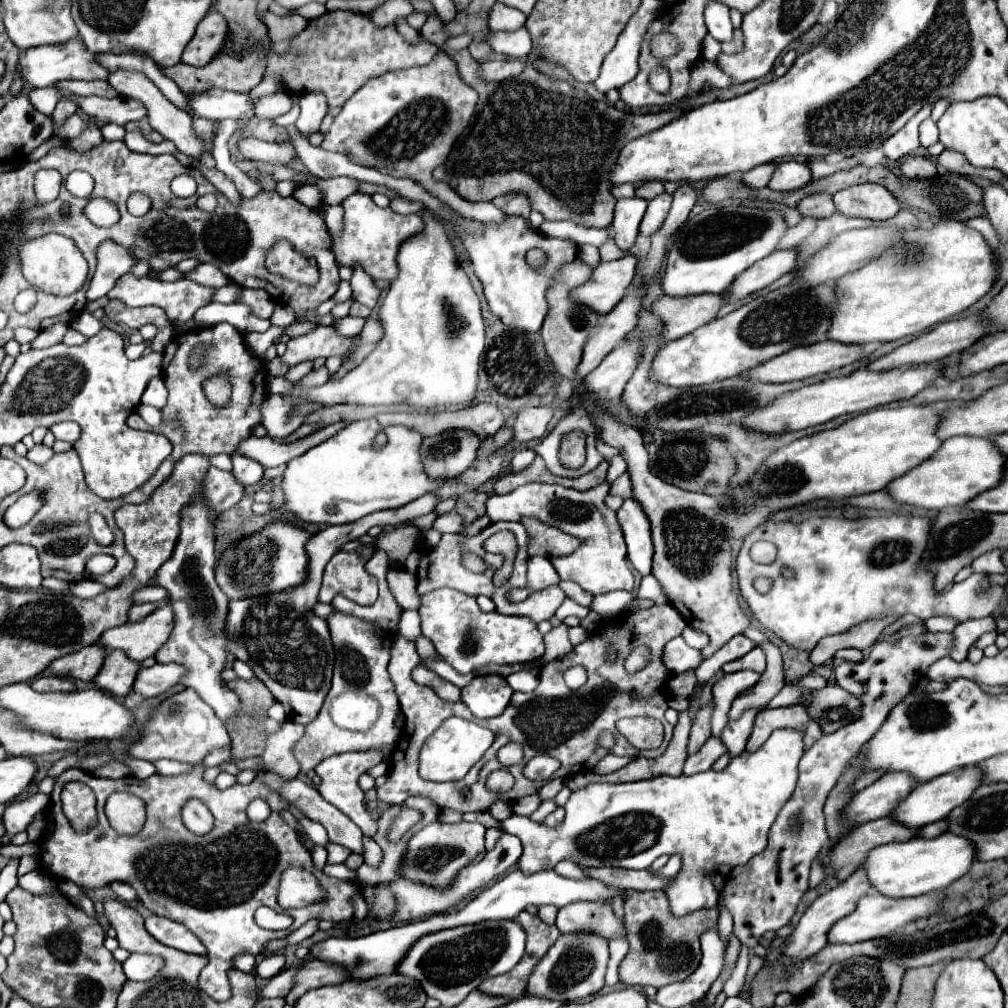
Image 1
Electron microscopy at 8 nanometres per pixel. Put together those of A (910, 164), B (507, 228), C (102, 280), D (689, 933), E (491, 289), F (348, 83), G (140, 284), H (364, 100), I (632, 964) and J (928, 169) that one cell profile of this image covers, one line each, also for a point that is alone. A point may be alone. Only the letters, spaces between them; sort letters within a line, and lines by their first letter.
A J
B E
C
D I
F
G
H

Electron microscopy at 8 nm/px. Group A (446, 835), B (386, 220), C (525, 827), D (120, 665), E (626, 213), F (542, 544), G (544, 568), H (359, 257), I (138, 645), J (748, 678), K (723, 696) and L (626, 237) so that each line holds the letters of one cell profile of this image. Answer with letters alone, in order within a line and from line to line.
A
B H
C
D
E L
F
G
I
J K

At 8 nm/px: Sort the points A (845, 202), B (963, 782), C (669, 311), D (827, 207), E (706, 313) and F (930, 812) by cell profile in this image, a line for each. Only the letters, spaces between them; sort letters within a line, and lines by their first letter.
A
B F
C E
D

